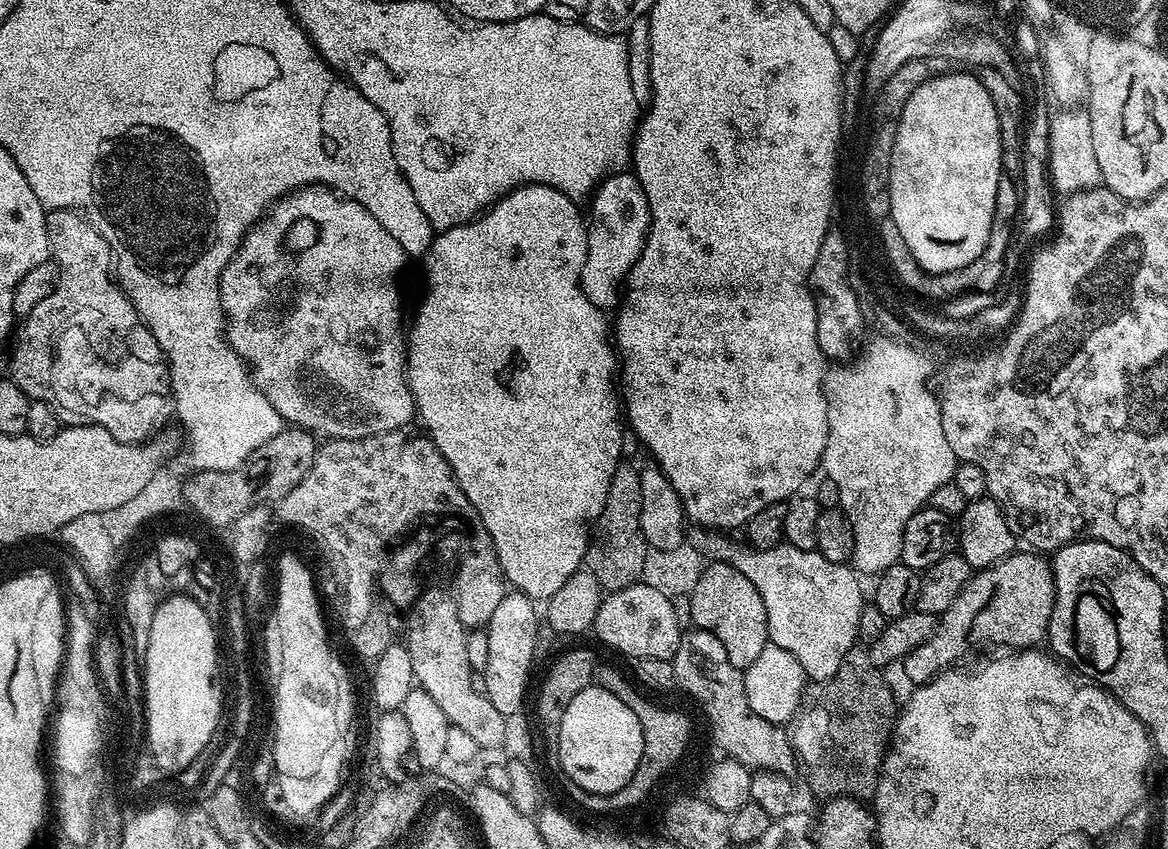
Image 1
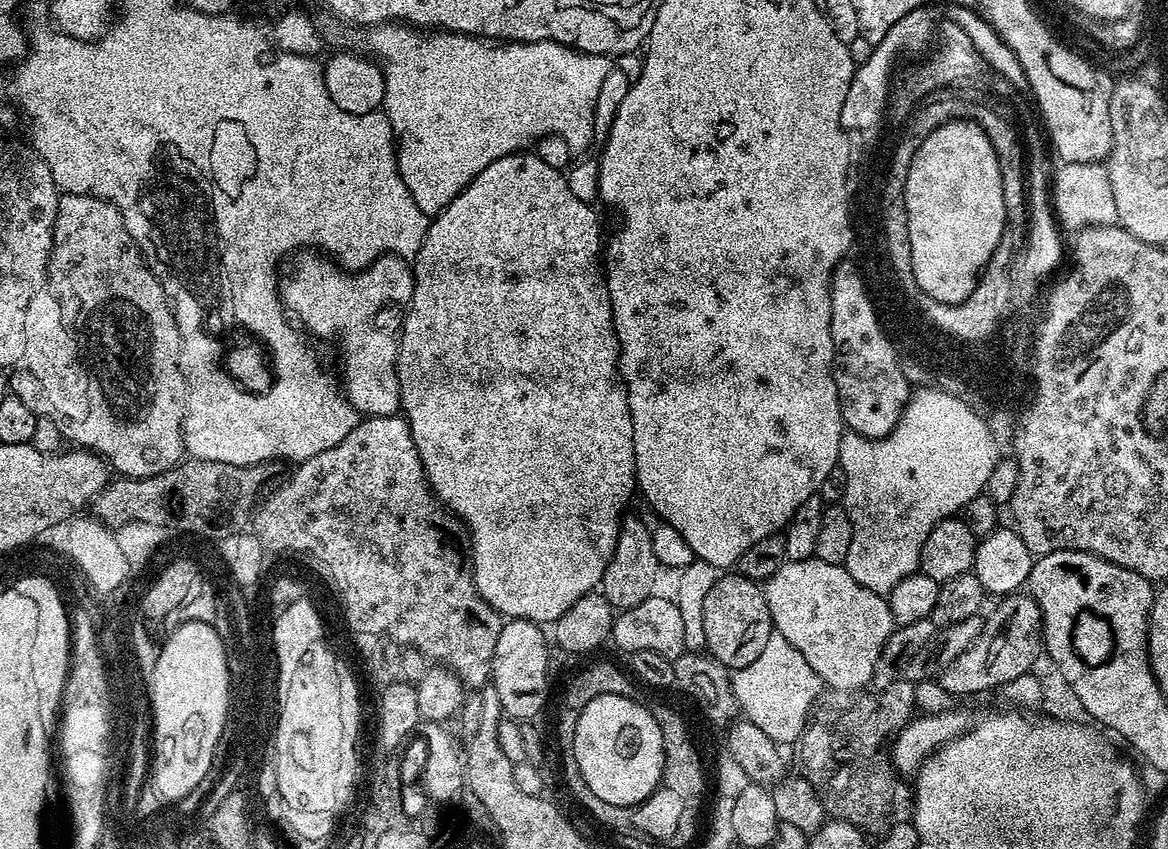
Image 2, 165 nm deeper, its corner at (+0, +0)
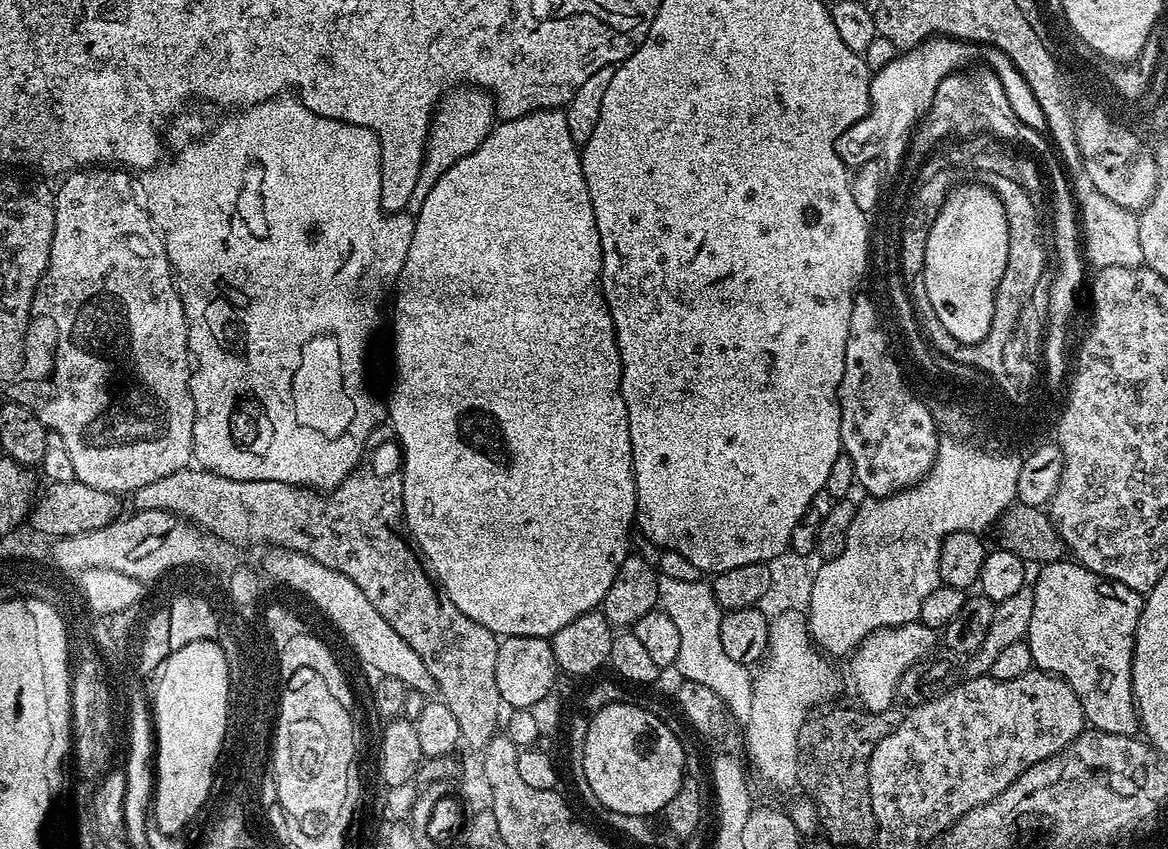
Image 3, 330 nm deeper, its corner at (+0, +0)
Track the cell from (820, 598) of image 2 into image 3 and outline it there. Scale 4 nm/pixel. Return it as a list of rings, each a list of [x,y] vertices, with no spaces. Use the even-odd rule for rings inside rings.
[[[919,622],[900,624],[896,628],[880,628],[869,634],[851,653],[852,665],[848,668],[852,688],[856,691],[857,698],[865,704],[863,707],[869,713],[886,711],[894,704],[896,683],[902,678],[902,674],[907,668],[921,663],[927,657],[924,655],[935,644],[938,644],[937,629]]]

